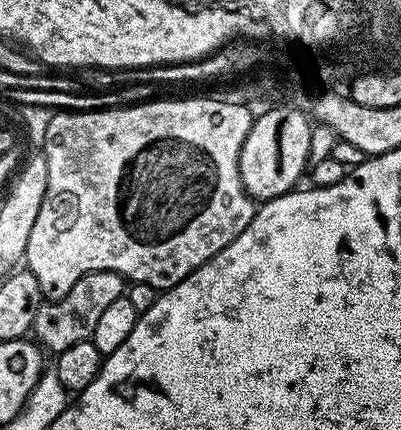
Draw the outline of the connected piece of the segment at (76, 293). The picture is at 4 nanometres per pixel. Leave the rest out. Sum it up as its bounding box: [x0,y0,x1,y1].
[31,272,126,355]

